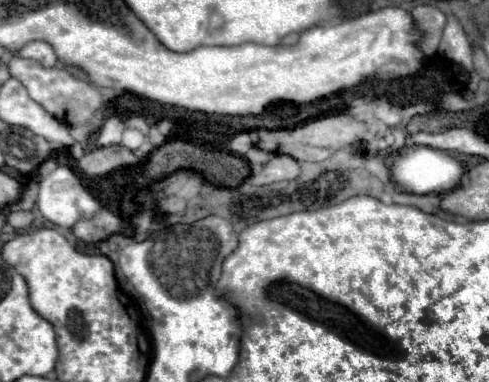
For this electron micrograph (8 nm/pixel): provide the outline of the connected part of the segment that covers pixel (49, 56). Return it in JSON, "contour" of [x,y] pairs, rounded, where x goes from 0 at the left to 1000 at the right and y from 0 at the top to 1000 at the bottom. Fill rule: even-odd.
{"contour":[[[63,107],[55,113],[47,128],[35,134],[39,149],[51,149],[51,154],[67,154],[67,160],[80,160],[84,170],[112,170],[117,165],[117,144],[108,134],[108,123],[92,107]]]}

